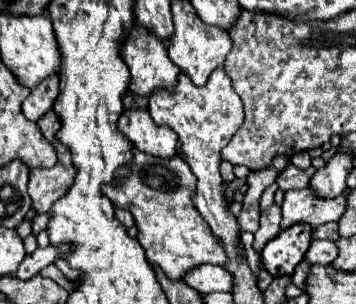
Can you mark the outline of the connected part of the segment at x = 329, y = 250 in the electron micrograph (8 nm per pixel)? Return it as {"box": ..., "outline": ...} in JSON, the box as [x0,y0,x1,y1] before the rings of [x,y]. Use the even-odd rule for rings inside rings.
{"box":[305,240,337,266],"outline":[[[313,240],[305,254],[307,262],[323,264],[323,266],[331,264],[335,258],[337,258],[337,246],[331,240]]]}

